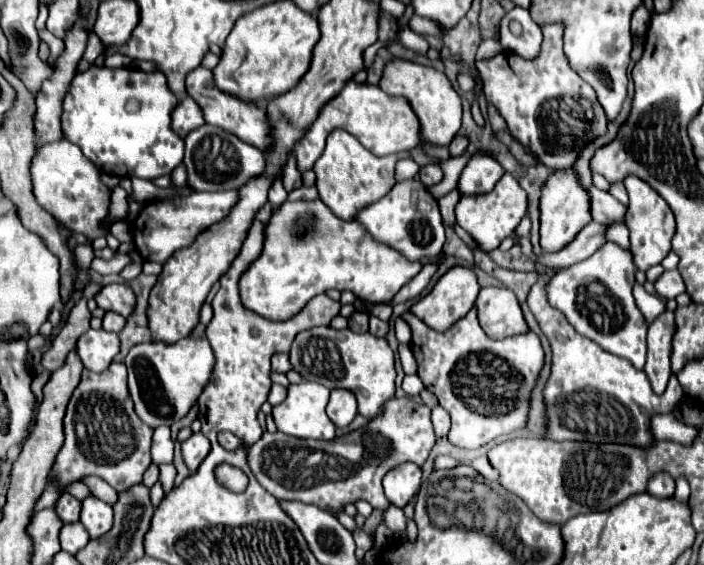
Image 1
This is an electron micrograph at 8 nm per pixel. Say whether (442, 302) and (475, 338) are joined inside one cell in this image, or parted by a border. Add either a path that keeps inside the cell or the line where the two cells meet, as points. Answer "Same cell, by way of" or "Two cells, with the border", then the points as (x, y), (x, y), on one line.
Two cells, with the border (410, 311), (425, 323), (426, 326), (443, 333), (443, 331), (448, 331), (449, 327), (452, 327), (459, 319), (468, 315), (471, 309), (475, 308)

